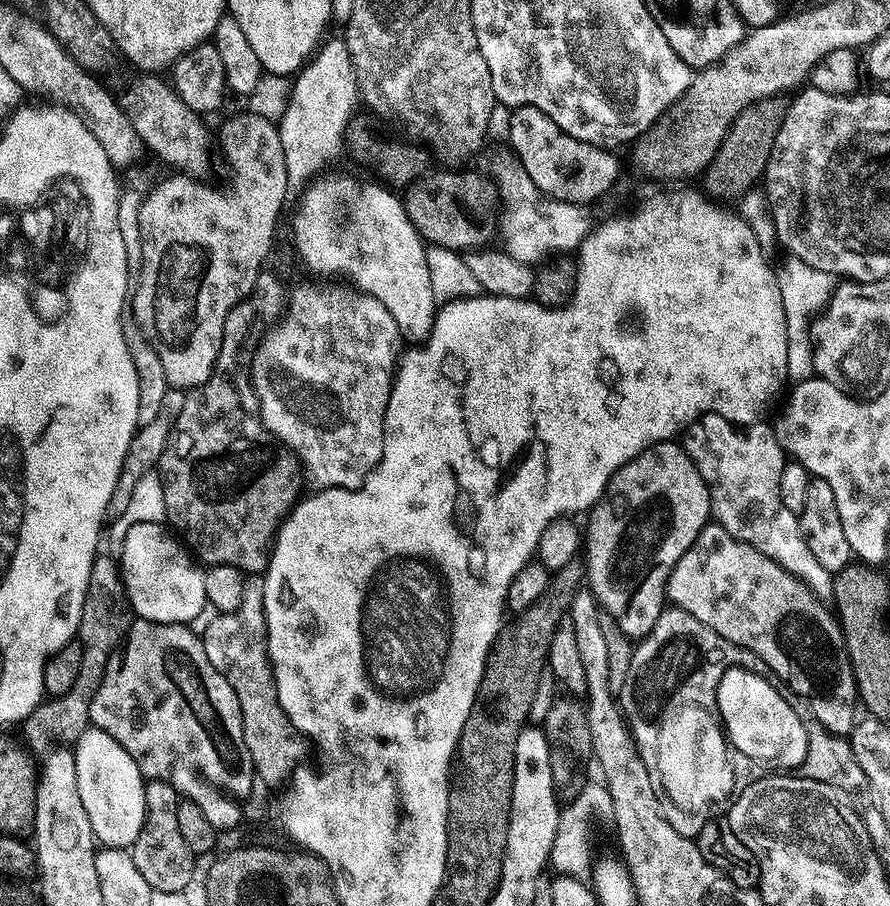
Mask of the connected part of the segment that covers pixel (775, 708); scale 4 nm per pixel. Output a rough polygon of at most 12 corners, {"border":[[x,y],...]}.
{"border":[[730,668],[716,704],[731,747],[796,770],[810,732],[771,681]]}

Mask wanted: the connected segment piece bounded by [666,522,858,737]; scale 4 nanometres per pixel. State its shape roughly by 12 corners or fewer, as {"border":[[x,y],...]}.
{"border":[[709,522],[666,596],[782,681],[816,724],[858,723],[839,619],[794,574]]}

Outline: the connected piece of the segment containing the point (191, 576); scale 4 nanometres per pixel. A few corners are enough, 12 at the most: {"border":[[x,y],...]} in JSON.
{"border":[[163,523],[130,526],[118,554],[139,619],[191,625],[204,568]]}

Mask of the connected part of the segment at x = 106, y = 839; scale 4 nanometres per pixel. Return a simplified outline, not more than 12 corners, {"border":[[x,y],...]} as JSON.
{"border":[[100,728],[74,742],[82,806],[99,845],[129,849],[145,779]]}

